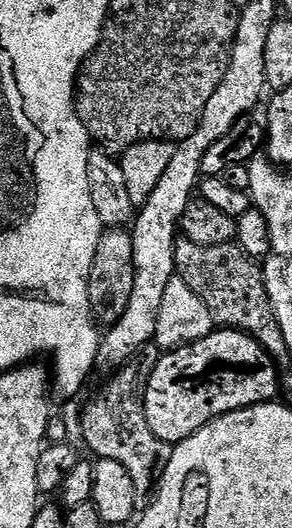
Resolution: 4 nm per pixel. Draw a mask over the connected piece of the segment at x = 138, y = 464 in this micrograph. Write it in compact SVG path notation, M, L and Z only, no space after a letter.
M147 344L135 359L129 360L111 375L114 377L107 382L106 389L82 412L82 436L87 446L95 452L98 460L120 462L120 466L132 474L132 482L142 502L154 499L158 484L162 481L161 472L168 466L172 451L171 445L162 443L156 434L152 434L152 426L148 426L146 417L148 382L162 355L163 349L157 344Z

